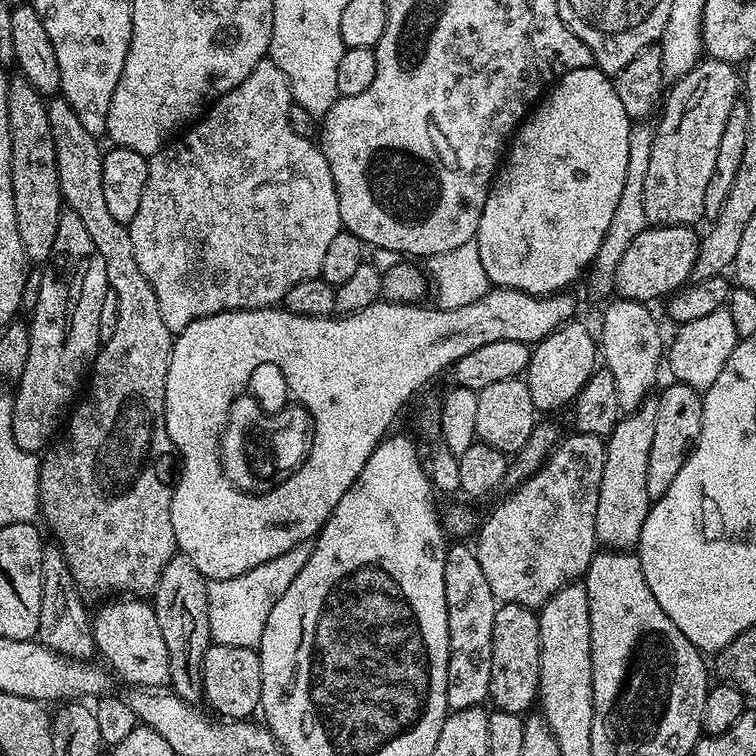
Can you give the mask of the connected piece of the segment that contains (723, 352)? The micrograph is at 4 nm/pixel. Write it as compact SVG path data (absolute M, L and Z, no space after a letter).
M727 307L714 310L714 314L705 314L702 318L694 318L694 322L686 322L675 329L676 337L671 337L670 347L666 352L666 368L672 371L673 381L691 388L706 390L714 386L714 378L722 374L722 366L735 350L738 337L734 330L734 318L730 318Z

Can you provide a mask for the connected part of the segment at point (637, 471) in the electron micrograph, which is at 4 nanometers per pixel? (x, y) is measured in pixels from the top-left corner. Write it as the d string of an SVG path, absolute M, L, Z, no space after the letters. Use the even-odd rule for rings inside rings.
M649 398L633 412L621 415L614 430L606 437L606 466L602 470L602 486L598 490L596 539L608 550L632 550L640 543L642 526L648 517L650 501L646 490L646 466L650 463L650 442L654 442L654 421L658 418L658 402Z

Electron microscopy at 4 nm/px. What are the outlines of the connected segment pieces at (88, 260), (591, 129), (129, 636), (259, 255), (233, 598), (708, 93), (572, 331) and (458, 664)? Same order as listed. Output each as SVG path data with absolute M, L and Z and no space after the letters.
M71 210L61 211L58 230L54 234L52 255L46 267L48 269L43 269L42 272L44 292L38 290L37 304L40 306L40 312L34 308L30 312L32 360L26 361L26 370L22 370L22 378L15 385L12 406L14 442L18 442L22 450L37 454L43 453L61 431L66 420L64 407L77 399L76 391L89 375L92 362L96 359L96 353L99 352L102 343L98 334L98 314L102 314L102 298L110 291L106 278L106 262L102 262L102 254L98 254L86 226L82 226L82 218L78 218L78 214Z
M595 66L576 68L551 85L547 95L529 111L511 137L506 155L488 190L486 206L482 210L482 218L474 239L478 246L478 255L482 257L482 267L486 270L489 285L497 288L513 288L531 296L550 296L563 293L579 276L581 279L585 275L588 265L598 254L598 246L602 246L606 238L606 229L610 227L614 210L618 210L618 197L622 194L622 186L626 186L626 162L630 162L632 125L633 121L629 120L625 108L622 107L622 101L616 93L613 77L601 68Z
M112 598L97 608L100 609L97 612L95 609L91 617L95 651L108 659L107 667L132 684L128 686L163 689L169 683L170 658L166 654L166 638L162 638L155 607L144 598Z
M262 62L243 82L234 86L234 90L219 97L207 109L206 114L201 115L187 131L177 135L171 142L165 143L159 152L148 157L146 190L142 190L142 202L138 206L138 214L134 214L132 223L128 225L128 233L130 242L134 242L134 258L138 261L138 270L142 270L142 274L146 274L146 282L154 286L154 294L158 294L158 310L162 310L162 322L166 322L172 333L180 333L186 326L190 326L190 322L203 316L279 305L290 290L290 286L298 286L298 282L319 277L330 241L334 239L334 234L342 231L338 194L323 152L311 139L299 137L290 128L287 114L293 103L286 74L282 74L282 70L278 70L276 64Z
M304 540L298 546L290 546L286 554L278 554L278 558L262 562L262 566L254 566L254 570L246 570L246 574L225 580L208 580L208 621L213 641L226 646L259 649L270 610L274 610L278 598L286 594L290 582L298 578L298 570L310 562L312 545L312 540Z
M704 58L692 71L680 77L667 89L662 100L664 113L661 114L660 121L654 124L650 146L650 166L646 166L646 182L642 194L649 225L696 226L699 225L699 220L702 220L706 186L714 174L714 162L718 162L718 142L722 142L722 130L726 130L726 122L742 92L742 76L739 71L737 73L736 71L733 65L727 64L724 60Z
M561 326L531 349L526 379L537 413L567 409L598 368L598 344L581 326Z
M456 542L456 545L449 547L444 553L444 585L446 586L446 614L448 615L448 706L449 709L475 708L483 705L488 700L490 690L490 658L492 657L492 639L494 638L494 614L498 607L496 596L486 583L486 577L482 575L482 566L478 566L478 558L471 547L468 548L464 542Z

